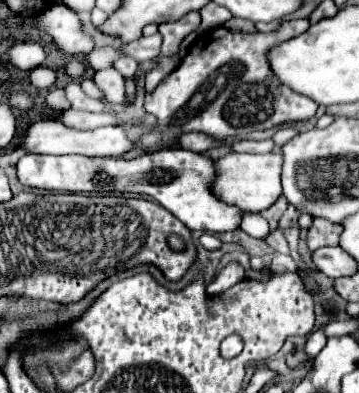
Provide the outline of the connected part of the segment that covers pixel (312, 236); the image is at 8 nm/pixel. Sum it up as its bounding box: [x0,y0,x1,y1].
[307,217,341,251]

